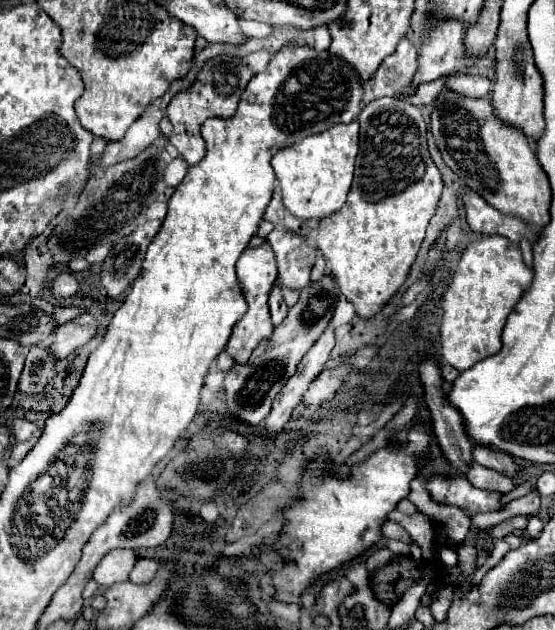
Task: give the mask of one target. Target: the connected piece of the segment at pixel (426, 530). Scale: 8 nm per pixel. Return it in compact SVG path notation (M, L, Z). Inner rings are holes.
M393 510L389 514L389 520L401 524L409 532L409 536L421 546L423 556L427 560L433 558L433 528L431 528L431 520L425 514L415 512L413 516L405 516L399 510Z

